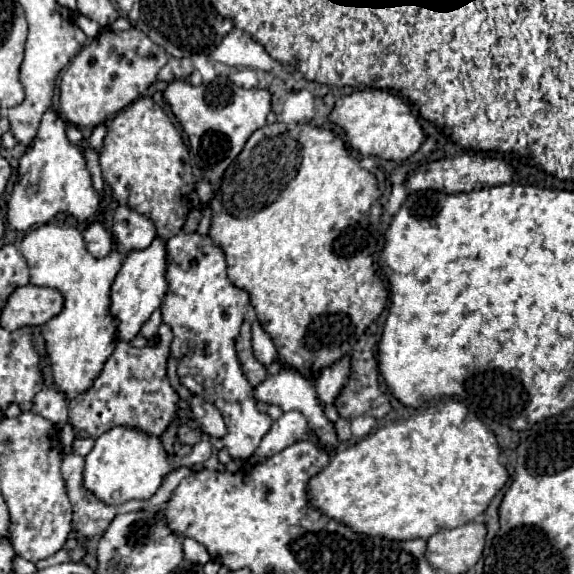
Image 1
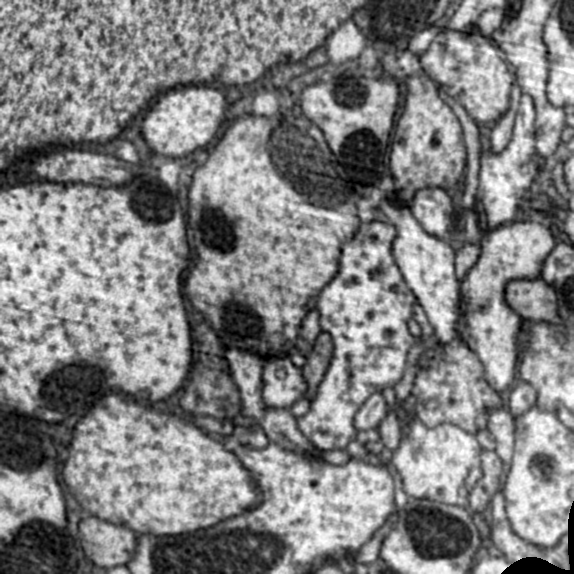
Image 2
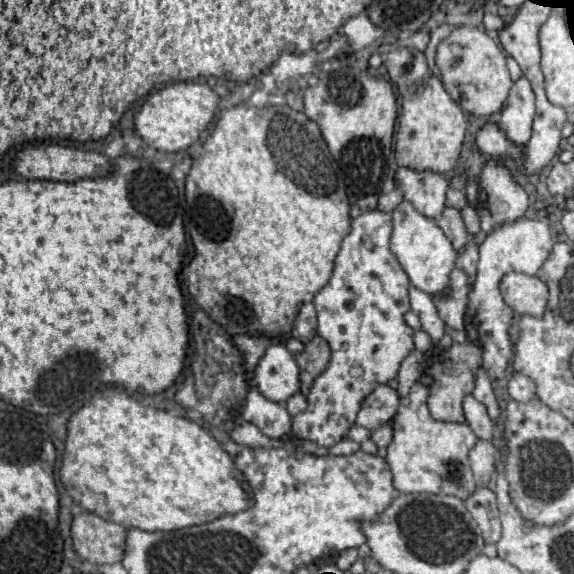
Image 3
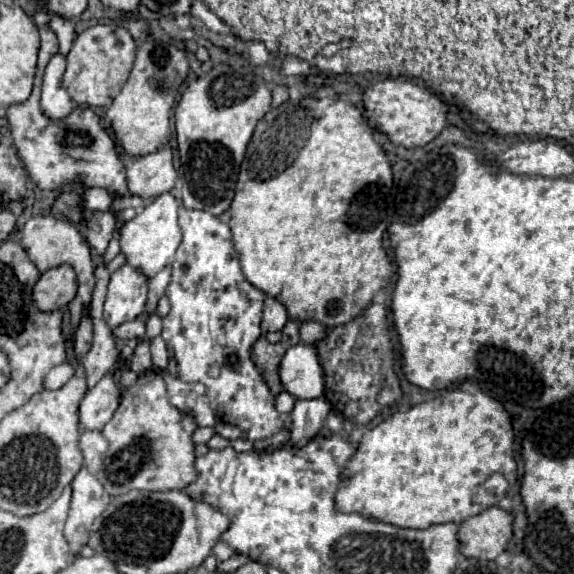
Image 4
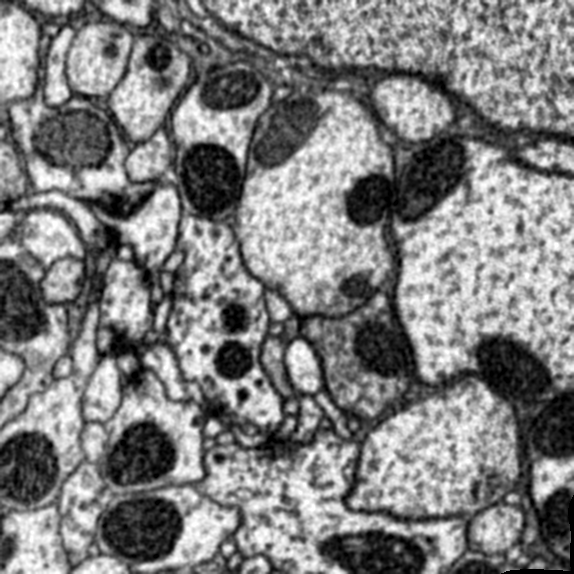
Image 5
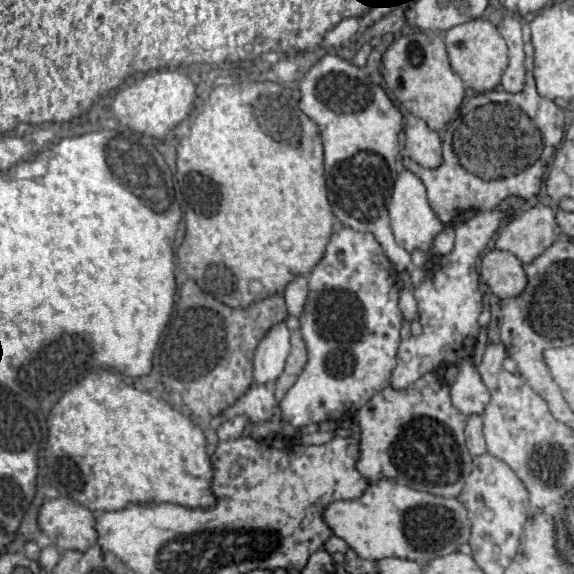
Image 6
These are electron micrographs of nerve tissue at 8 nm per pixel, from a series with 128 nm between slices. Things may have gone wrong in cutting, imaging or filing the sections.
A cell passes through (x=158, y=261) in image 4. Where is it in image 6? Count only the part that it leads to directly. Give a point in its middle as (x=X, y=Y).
(x=414, y=224)

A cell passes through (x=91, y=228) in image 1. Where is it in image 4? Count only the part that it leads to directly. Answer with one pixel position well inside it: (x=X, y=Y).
(x=125, y=297)

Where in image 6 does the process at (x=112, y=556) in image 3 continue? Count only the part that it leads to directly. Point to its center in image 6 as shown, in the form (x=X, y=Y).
(x=69, y=524)

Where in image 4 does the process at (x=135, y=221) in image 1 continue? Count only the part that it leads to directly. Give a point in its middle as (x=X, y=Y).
(x=151, y=175)

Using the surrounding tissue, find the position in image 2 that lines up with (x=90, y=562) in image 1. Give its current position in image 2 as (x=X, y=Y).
(x=483, y=562)

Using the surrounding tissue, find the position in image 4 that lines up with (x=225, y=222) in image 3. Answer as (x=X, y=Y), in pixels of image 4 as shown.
(x=348, y=222)

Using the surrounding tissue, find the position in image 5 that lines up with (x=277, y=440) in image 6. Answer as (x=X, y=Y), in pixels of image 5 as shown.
(x=296, y=440)

